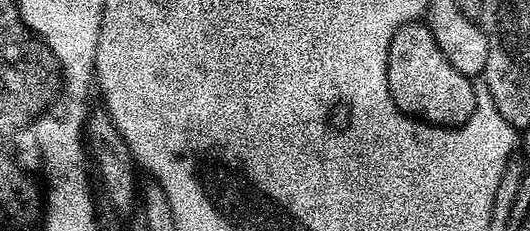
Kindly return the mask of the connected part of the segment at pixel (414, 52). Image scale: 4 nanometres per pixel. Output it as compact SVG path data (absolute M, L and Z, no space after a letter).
M408 20L390 36L388 88L392 92L392 100L396 100L402 111L432 126L460 127L478 106L475 83L448 64L448 56L440 52L436 36L432 36L422 20Z

